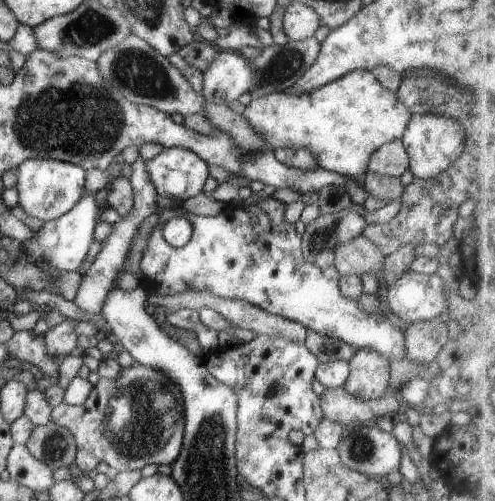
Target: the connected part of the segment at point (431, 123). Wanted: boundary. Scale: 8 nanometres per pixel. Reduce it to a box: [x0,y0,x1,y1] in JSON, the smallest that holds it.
[400,114,465,180]

